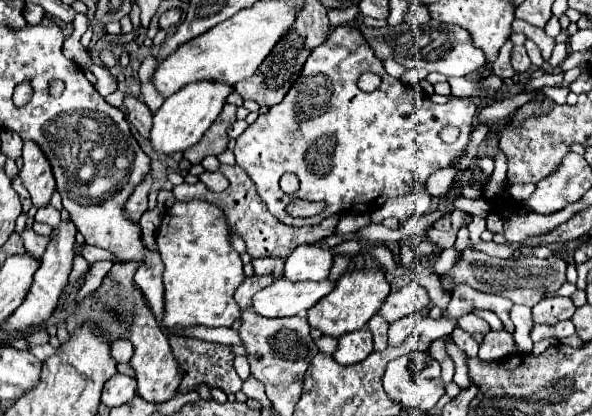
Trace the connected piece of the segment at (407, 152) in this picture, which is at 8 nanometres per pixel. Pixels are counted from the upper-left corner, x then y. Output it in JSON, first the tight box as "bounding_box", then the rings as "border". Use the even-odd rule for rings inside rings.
{"bounding_box":[235,24,477,226],"border":[[[341,24],[329,32],[329,38],[311,50],[303,72],[297,82],[291,86],[281,104],[271,106],[267,114],[259,116],[247,130],[237,138],[235,160],[255,182],[261,200],[267,204],[269,212],[289,226],[311,226],[319,224],[323,218],[333,214],[347,214],[357,208],[361,196],[361,214],[381,208],[387,198],[403,196],[415,188],[425,188],[425,180],[441,168],[451,166],[461,158],[465,146],[469,144],[473,132],[473,116],[477,106],[465,98],[449,98],[447,104],[433,104],[429,98],[417,100],[417,88],[405,84],[403,80],[391,78],[383,70],[383,62],[373,54],[373,48],[367,46],[359,28],[351,24]],[[363,72],[375,72],[381,76],[381,88],[375,92],[363,92],[357,86],[357,80]],[[445,126],[457,126],[461,130],[459,140],[453,144],[443,144],[439,132]],[[283,174],[295,174],[299,178],[299,190],[295,194],[285,194],[279,188],[279,178]],[[293,198],[307,202],[323,202],[325,208],[321,214],[311,218],[293,218],[287,214],[287,204]]]}

